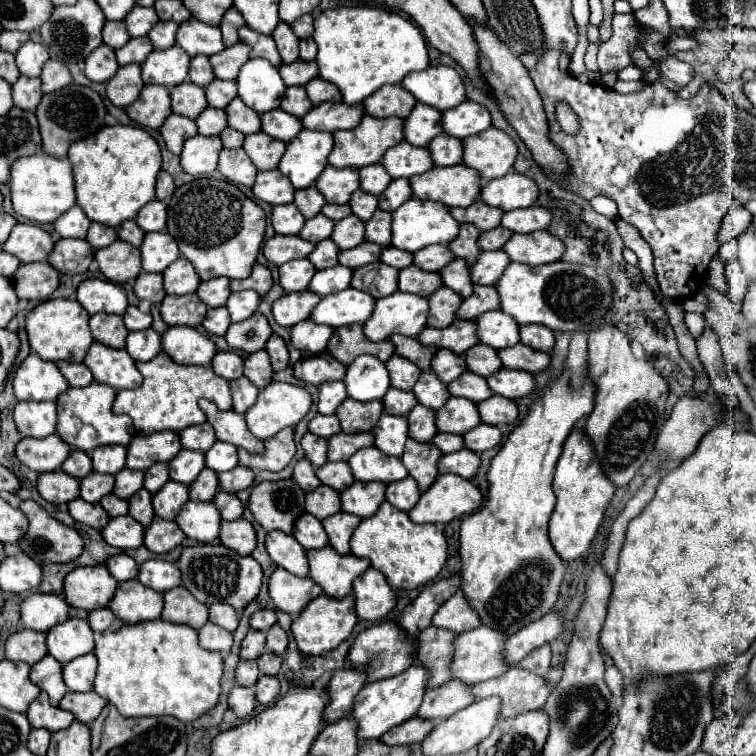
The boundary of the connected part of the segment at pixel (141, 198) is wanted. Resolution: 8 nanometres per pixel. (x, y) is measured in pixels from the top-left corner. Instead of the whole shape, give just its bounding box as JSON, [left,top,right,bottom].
[69,127,161,227]

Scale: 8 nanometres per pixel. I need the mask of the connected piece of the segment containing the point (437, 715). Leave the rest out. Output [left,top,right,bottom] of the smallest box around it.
[417,679,473,721]

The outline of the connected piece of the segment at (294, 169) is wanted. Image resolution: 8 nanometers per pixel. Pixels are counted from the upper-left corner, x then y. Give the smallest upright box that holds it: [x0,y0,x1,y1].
[279,129,333,189]

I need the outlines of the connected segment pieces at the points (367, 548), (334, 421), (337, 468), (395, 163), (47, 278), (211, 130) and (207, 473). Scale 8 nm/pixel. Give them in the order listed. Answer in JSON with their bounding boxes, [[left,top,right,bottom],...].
[[351,501,447,589],[309,415,341,439],[317,461,355,491],[383,141,435,179],[13,263,59,301],[195,107,227,135],[189,469,219,501]]

